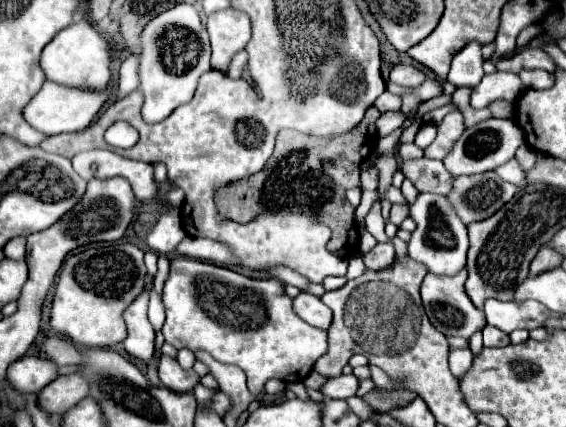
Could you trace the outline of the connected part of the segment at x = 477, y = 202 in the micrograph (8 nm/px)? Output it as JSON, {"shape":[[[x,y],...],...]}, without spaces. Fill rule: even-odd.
{"shape":[[[488,171],[482,175],[456,177],[452,183],[452,193],[448,193],[448,201],[452,201],[452,207],[462,223],[470,225],[492,217],[492,213],[508,203],[516,191],[516,185],[506,183],[494,171]]]}

